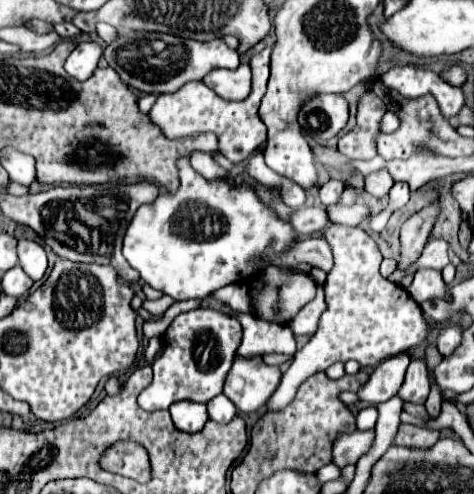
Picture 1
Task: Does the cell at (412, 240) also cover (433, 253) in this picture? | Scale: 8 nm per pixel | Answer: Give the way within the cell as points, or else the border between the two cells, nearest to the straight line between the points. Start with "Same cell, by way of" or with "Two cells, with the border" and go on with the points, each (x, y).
Two cells, with the border (397, 269), (406, 269), (410, 264), (418, 260), (423, 249), (426, 247), (427, 241), (430, 240)

